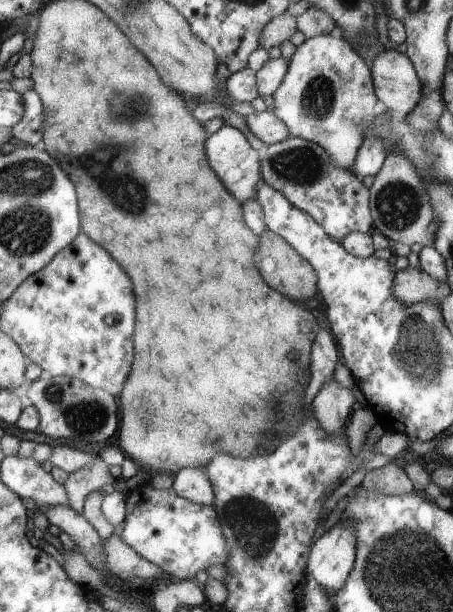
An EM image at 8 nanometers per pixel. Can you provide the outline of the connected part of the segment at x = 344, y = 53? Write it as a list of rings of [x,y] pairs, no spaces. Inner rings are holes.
[[[337,33],[306,38],[296,47],[289,61],[286,75],[272,96],[274,100],[272,101],[274,109],[270,110],[272,115],[276,115],[288,127],[291,136],[320,145],[336,167],[348,169],[354,174],[352,167],[357,160],[358,149],[365,141],[362,129],[372,123],[372,117],[381,107],[377,93],[373,91],[373,74],[369,64],[352,49],[348,40]]]

